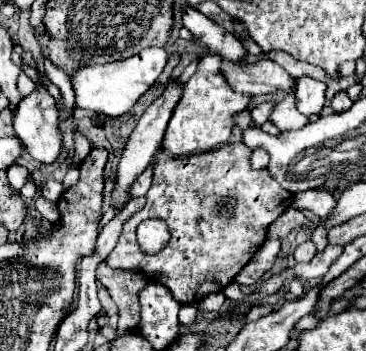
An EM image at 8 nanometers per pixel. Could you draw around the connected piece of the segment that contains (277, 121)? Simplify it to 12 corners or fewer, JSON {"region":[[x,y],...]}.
{"region":[[295,89],[276,105],[269,120],[296,130],[309,119],[296,108]]}

